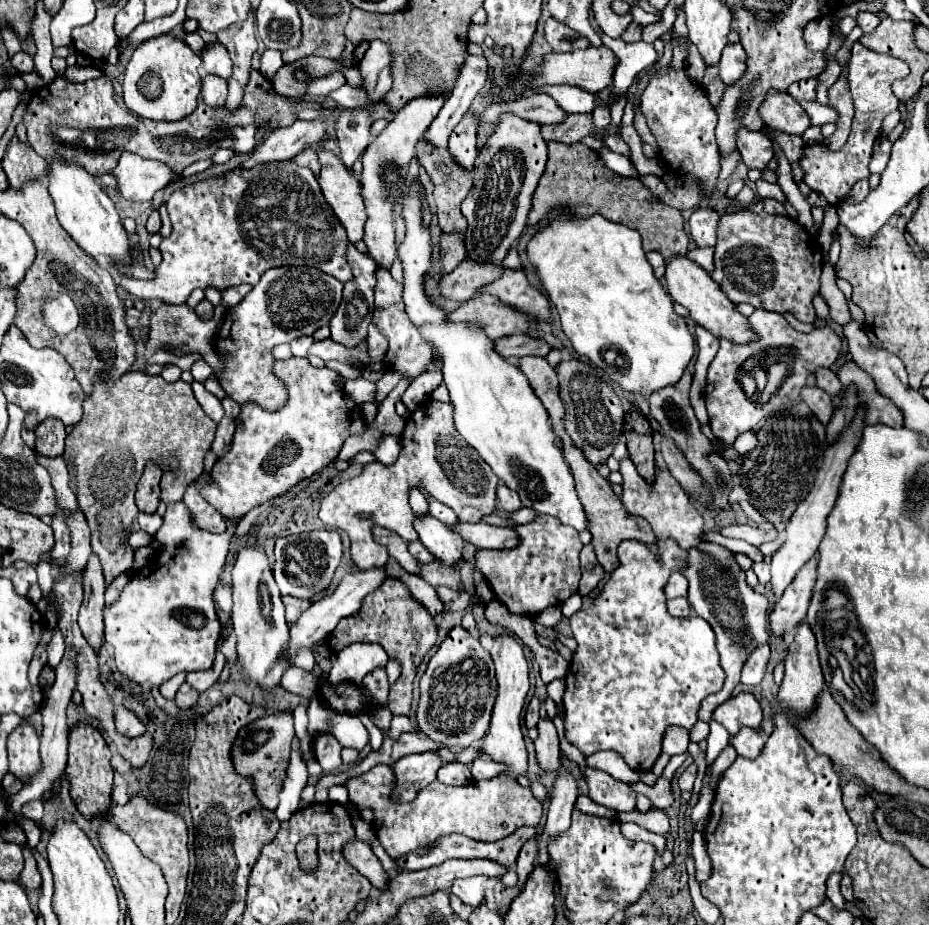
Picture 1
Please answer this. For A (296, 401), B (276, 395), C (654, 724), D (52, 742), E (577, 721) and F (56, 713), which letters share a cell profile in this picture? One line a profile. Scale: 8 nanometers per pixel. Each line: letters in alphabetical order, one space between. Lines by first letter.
A
B
C E
D F

